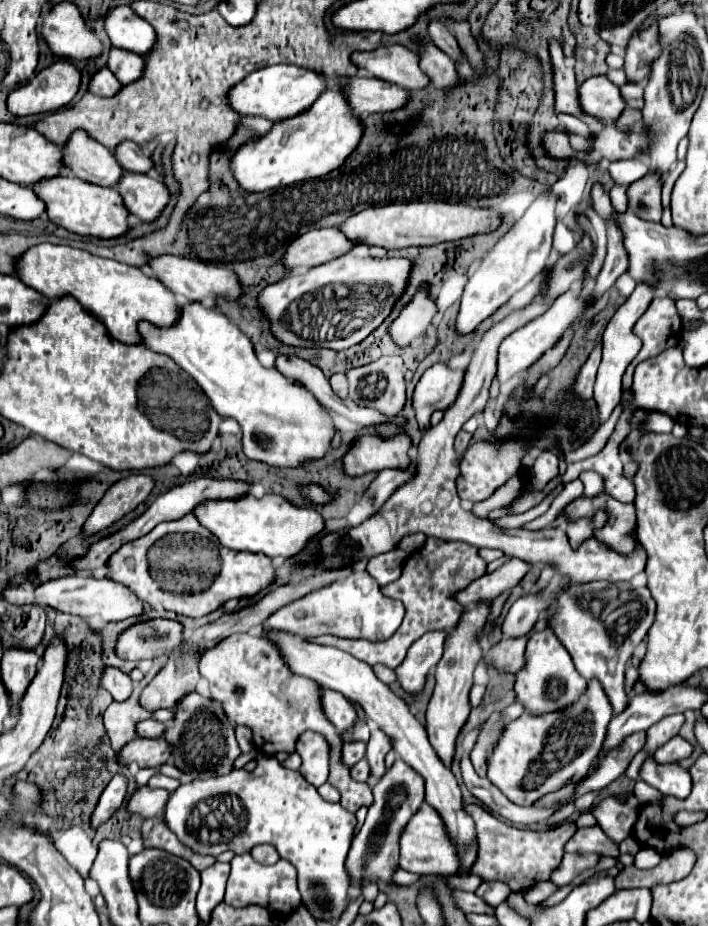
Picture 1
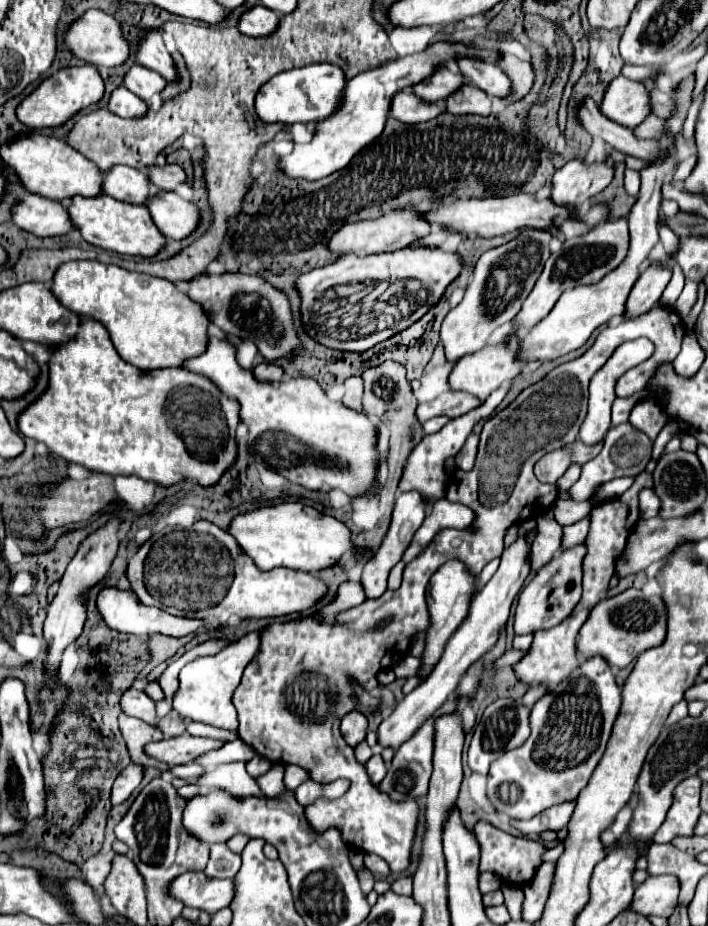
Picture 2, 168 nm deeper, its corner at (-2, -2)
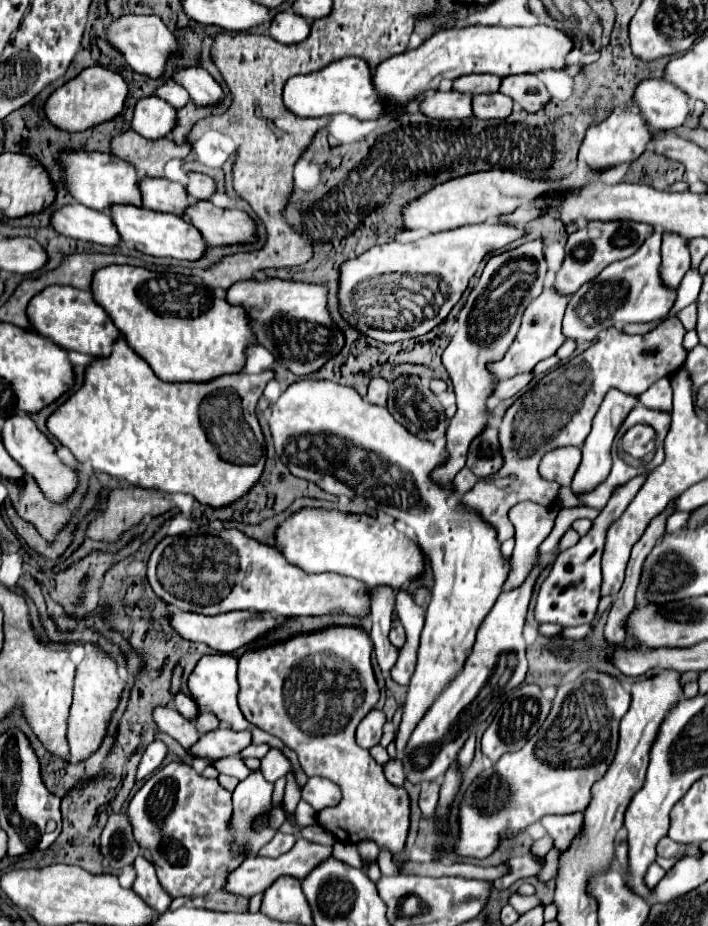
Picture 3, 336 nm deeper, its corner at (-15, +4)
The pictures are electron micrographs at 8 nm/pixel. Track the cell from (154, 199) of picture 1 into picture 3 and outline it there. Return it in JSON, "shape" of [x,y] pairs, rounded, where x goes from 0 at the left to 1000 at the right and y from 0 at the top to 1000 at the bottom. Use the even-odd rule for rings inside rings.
{"shape":[[[278,218],[264,225],[261,233],[295,266],[352,266],[363,261],[363,242],[343,227],[312,227],[298,218]]]}

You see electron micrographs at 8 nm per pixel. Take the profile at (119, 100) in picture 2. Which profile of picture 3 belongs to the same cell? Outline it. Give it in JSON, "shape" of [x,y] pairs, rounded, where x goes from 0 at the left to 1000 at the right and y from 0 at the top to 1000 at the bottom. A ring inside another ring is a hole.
{"shape":[[[222,104],[202,106],[191,114],[185,136],[208,151],[233,149],[250,136],[250,119]]]}

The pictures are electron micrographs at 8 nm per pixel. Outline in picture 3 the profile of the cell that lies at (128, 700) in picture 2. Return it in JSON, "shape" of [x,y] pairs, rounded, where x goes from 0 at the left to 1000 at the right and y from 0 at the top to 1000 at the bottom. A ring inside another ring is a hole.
{"shape":[[[227,762],[227,765],[222,765],[216,769],[216,775],[219,775],[225,788],[230,788],[242,797],[247,797],[264,812],[267,812],[270,803],[275,803],[275,799],[281,799],[281,790],[273,784],[273,780],[264,778],[264,775],[258,775],[250,767]]]}

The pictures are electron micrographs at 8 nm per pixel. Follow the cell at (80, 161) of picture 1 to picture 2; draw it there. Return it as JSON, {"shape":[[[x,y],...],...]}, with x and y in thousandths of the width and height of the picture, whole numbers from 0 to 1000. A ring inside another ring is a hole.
{"shape":[[[158,179],[147,186],[144,207],[184,220],[206,220],[212,214],[206,188],[184,179]]]}

